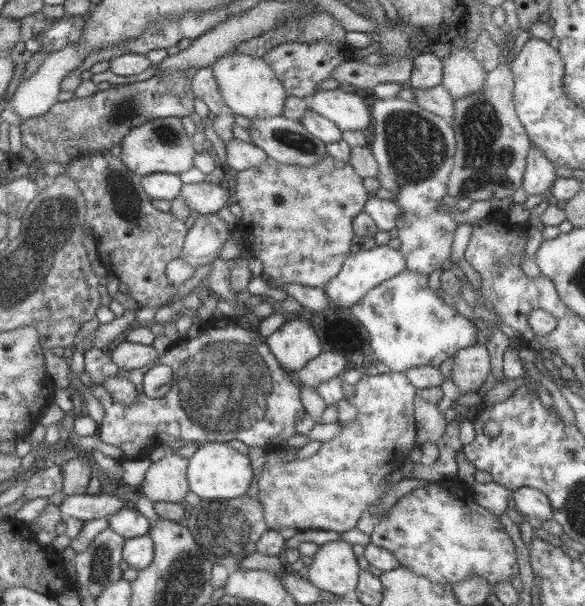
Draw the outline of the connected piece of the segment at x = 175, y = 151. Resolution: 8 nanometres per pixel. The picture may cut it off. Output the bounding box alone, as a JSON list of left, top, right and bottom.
[118,117,200,176]

